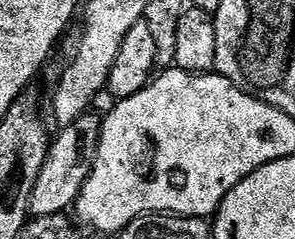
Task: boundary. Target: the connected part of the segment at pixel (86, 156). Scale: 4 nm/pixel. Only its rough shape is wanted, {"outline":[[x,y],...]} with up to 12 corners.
{"outline":[[82,114],[53,136],[31,216],[60,215],[90,178],[102,119]]}

